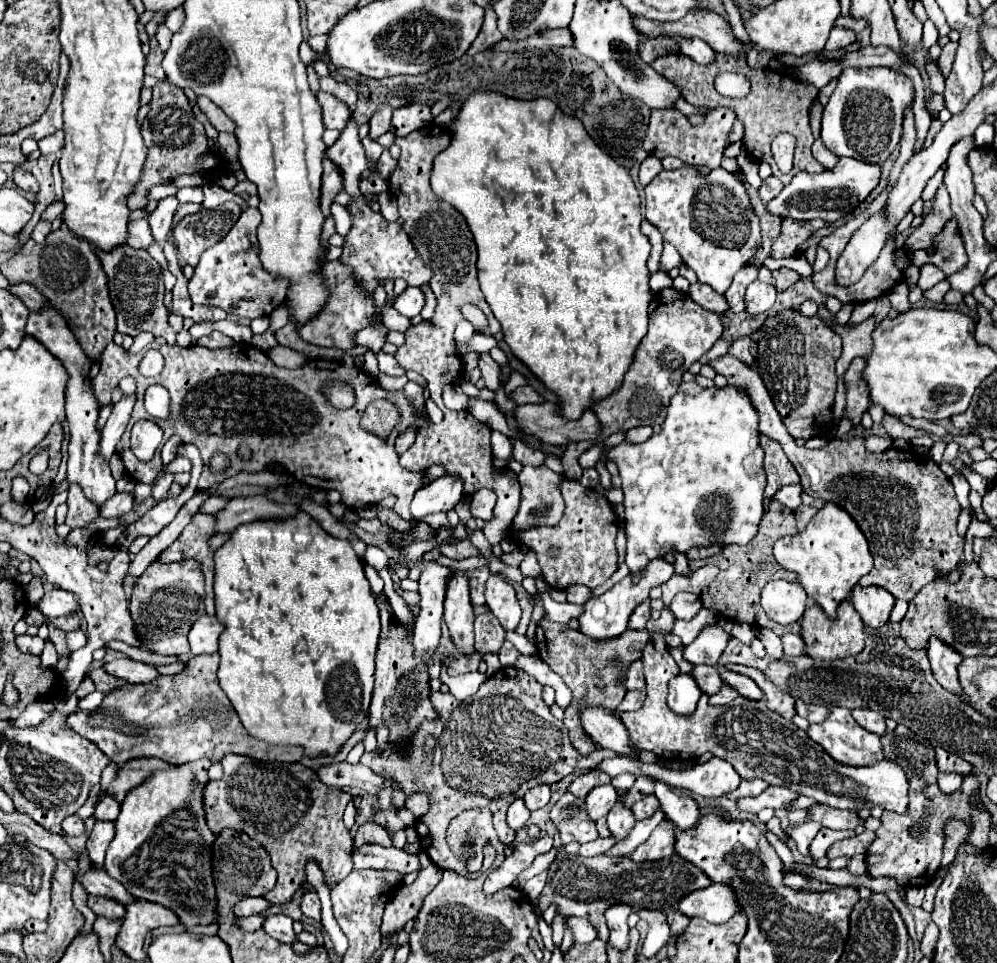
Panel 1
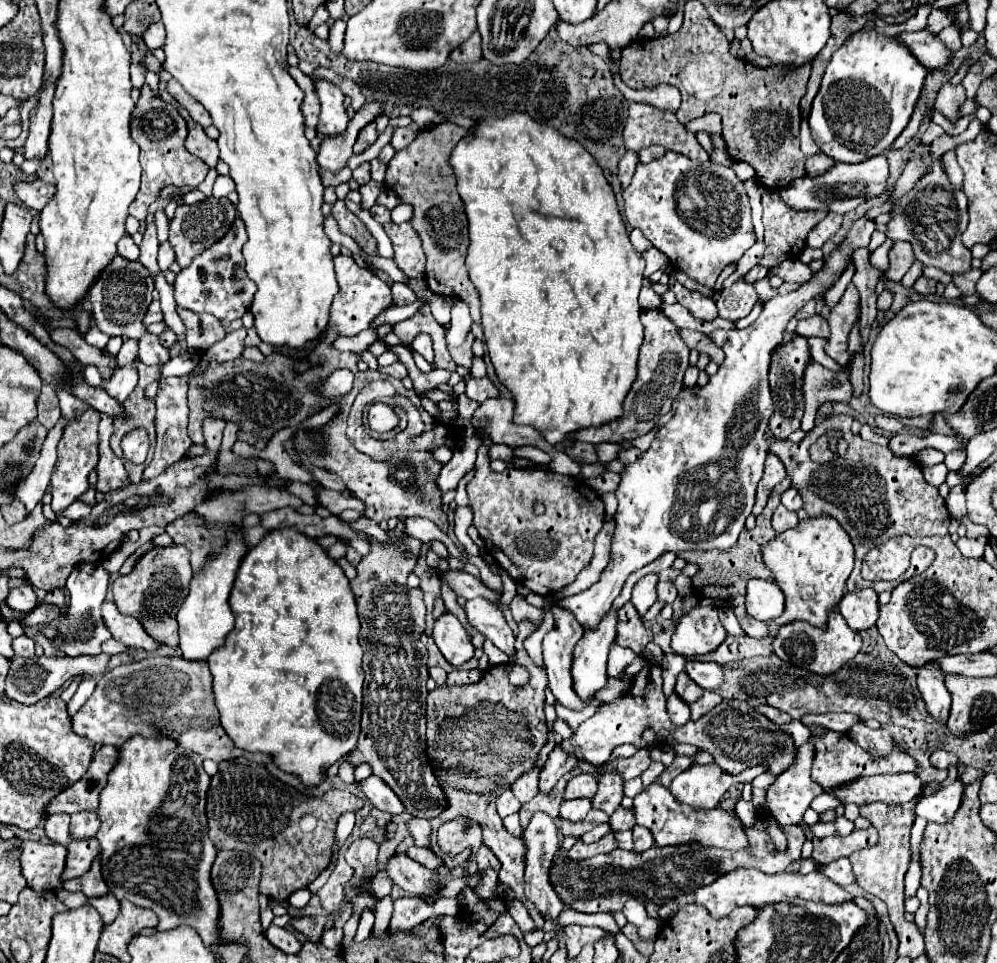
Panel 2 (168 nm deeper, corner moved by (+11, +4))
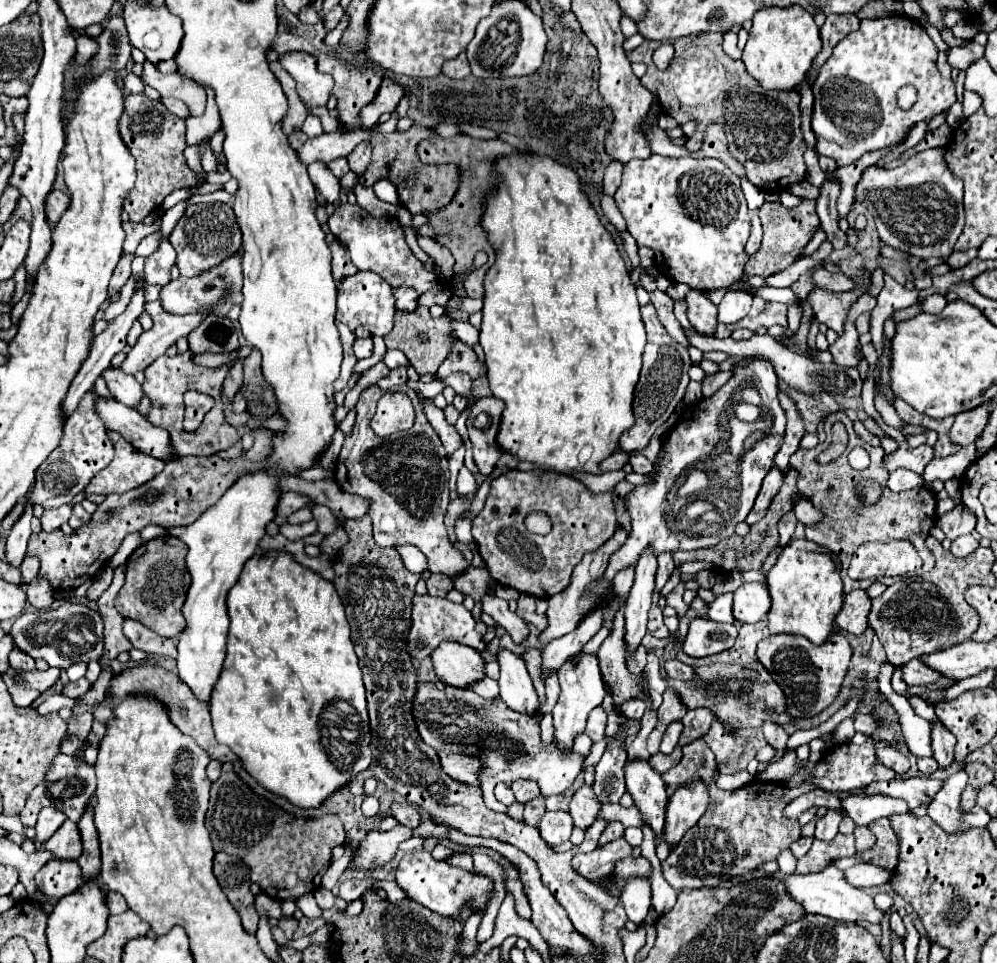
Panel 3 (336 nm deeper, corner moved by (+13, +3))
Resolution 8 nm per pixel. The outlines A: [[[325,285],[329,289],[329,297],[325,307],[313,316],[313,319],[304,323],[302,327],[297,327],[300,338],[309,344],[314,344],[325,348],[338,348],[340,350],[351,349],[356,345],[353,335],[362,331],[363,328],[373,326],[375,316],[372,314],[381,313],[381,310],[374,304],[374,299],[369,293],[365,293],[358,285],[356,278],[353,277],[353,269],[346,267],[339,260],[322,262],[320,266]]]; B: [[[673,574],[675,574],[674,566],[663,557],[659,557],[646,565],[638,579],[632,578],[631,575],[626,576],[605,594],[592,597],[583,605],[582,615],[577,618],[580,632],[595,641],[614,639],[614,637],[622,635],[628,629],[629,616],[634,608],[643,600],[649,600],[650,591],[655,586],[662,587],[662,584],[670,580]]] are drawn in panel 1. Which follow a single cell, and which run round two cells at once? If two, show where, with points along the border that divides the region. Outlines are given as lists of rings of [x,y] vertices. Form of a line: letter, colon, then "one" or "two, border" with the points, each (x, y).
A: one
B: one

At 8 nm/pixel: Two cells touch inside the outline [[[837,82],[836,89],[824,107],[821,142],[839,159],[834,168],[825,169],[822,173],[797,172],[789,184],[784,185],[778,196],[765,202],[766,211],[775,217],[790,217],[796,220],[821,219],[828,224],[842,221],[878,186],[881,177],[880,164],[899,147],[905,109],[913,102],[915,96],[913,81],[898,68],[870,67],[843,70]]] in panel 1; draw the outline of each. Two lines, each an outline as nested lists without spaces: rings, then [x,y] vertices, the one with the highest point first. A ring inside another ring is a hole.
[[[870,67],[843,70],[837,82],[824,107],[821,142],[836,157],[880,165],[899,147],[905,109],[915,96],[913,81],[898,68]]]
[[[839,157],[834,168],[822,173],[797,172],[788,185],[784,185],[780,194],[765,202],[769,214],[790,217],[796,220],[825,220],[828,224],[848,217],[852,210],[863,202],[865,197],[878,186],[881,168],[878,164],[869,164],[850,157]]]

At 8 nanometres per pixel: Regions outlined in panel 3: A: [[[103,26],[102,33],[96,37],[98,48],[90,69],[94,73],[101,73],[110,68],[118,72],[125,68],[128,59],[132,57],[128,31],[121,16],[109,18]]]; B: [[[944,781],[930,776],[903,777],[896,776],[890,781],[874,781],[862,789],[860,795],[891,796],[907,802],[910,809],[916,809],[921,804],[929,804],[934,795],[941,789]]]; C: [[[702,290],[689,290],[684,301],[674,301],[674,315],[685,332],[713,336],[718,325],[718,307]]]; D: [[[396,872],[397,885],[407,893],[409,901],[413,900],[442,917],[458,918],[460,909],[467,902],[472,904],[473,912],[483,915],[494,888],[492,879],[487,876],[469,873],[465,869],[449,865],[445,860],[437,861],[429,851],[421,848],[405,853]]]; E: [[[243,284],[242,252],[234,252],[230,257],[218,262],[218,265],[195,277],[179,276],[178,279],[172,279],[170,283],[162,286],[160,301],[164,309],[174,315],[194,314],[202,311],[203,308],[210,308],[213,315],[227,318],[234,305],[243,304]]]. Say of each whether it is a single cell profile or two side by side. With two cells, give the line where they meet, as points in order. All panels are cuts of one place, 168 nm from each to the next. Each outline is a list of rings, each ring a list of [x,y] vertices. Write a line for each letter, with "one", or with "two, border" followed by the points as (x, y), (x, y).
A: one
B: one
C: two, border (685, 301), (687, 320), (698, 333)
D: one
E: one

